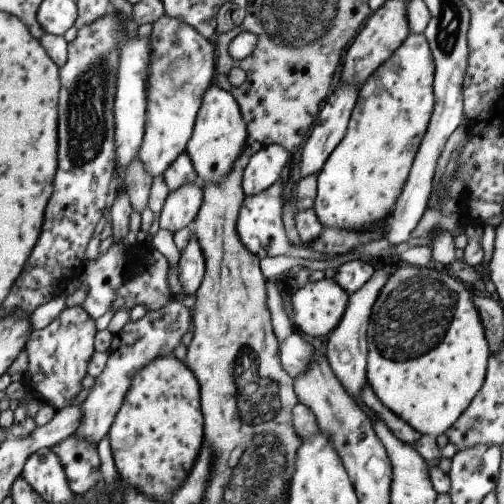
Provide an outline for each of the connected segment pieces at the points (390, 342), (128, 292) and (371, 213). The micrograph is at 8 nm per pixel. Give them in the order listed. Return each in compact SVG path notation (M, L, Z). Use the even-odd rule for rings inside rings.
M404 265L389 276L374 303L367 338L367 384L392 414L403 418L422 435L437 437L445 433L484 384L491 350L473 303L474 293L466 282L436 269Z
M158 257L152 264L151 274L144 273L142 276L131 277L125 274L123 283L116 289L116 298L111 310L130 311L138 304L142 304L147 312L160 310L175 297L168 283L168 269L167 259Z
M410 33L392 56L360 86L345 137L317 174L317 197L313 209L324 227L359 233L391 219L433 113L434 77L435 64L428 39L423 33Z

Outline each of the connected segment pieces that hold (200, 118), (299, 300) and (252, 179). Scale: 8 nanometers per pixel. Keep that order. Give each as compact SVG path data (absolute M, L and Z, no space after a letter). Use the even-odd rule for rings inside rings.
M215 83L212 84L202 99L192 136L185 148L194 170L205 182L204 186L225 179L249 142L247 126L236 99L227 90L221 89Z
M325 277L318 282L307 282L292 296L292 318L294 328L304 337L317 342L322 336L329 334L338 326L347 307L350 294L334 279Z
M279 144L263 145L248 161L242 177L246 196L257 195L280 180L289 152Z

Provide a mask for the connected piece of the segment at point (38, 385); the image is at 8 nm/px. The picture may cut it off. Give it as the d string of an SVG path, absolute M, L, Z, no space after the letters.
M82 305L65 308L44 329L32 331L23 348L29 364L25 386L30 394L50 405L56 412L72 405L72 400L83 389L82 380L87 375L88 361L96 352L96 333L95 321L85 313Z

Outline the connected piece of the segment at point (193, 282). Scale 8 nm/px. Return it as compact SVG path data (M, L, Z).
M193 234L184 250L181 250L179 281L183 286L183 291L178 297L184 300L196 294L205 275L205 258L199 246L200 243Z

